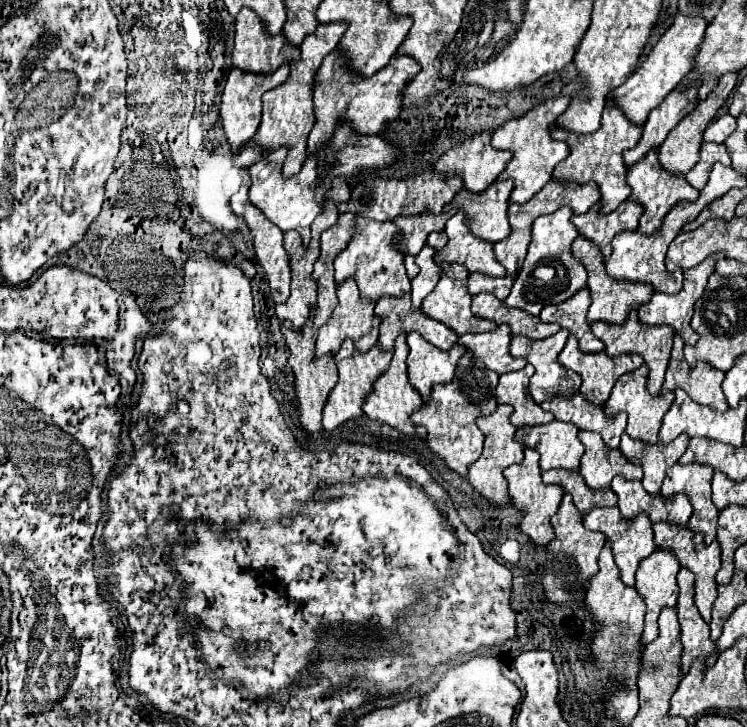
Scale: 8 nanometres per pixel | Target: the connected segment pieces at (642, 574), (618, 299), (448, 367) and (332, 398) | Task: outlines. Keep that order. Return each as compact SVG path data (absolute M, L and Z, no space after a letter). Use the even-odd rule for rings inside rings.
M653 551L647 559L641 561L637 569L635 589L647 605L645 631L641 645L649 645L657 637L657 617L665 607L675 607L677 603L677 577L679 567L677 559L669 551Z
M577 237L571 245L571 253L577 261L581 261L581 265L589 273L589 281L587 281L587 289L591 293L591 307L589 307L589 313L587 313L589 325L597 323L597 321L603 321L603 323L609 323L609 325L623 325L629 319L629 313L633 309L639 309L641 305L651 301L651 297L653 297L651 287L645 287L641 283L613 283L613 279L609 279L609 275L605 275L605 263L601 259L601 253L587 239Z
M415 331L407 335L407 345L409 345L407 357L409 383L421 395L423 403L427 403L433 385L453 381L457 361L463 357L465 347L453 345L449 351L439 351L437 347L421 339Z
M345 343L345 347L341 347L341 351L335 355L335 363L339 369L339 381L337 381L333 393L329 393L329 399L323 409L323 429L327 433L331 433L337 427L341 427L343 423L347 423L351 419L359 419L363 415L363 409L361 409L363 401L373 391L375 381L389 369L391 353L377 351L377 345L375 345L369 353L357 355L357 351L353 351L353 343Z

